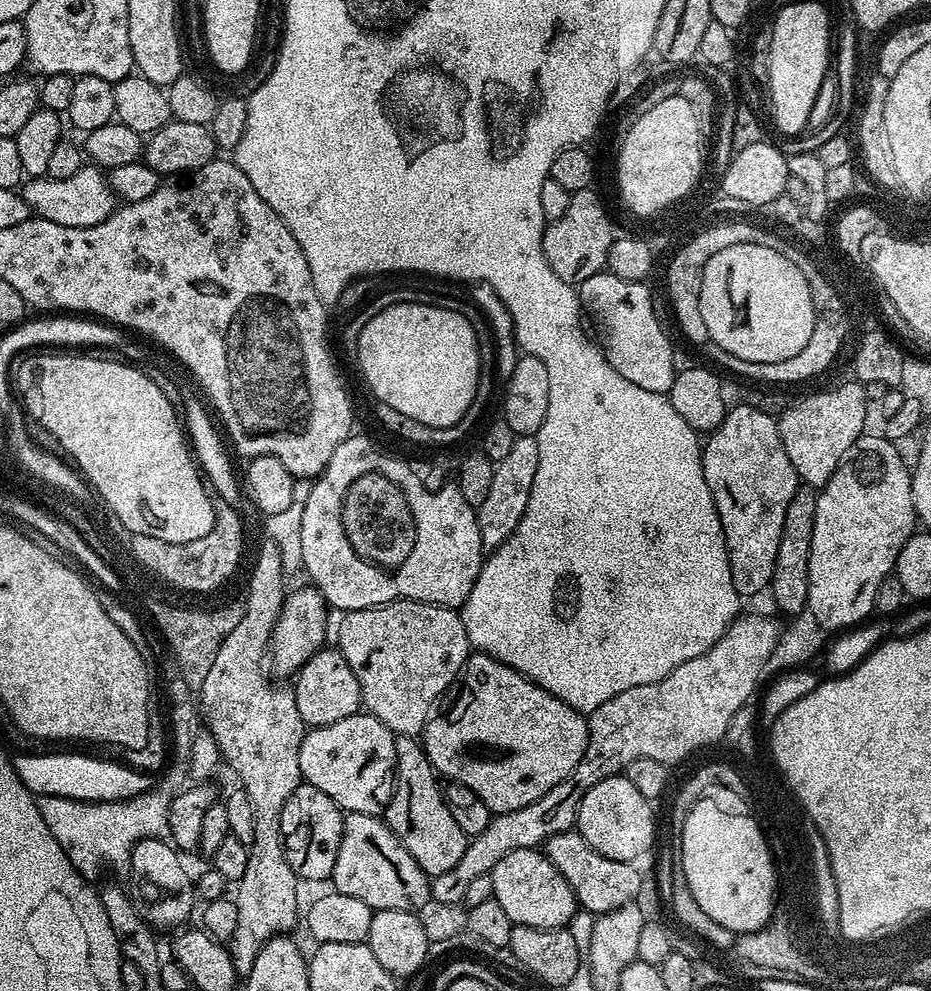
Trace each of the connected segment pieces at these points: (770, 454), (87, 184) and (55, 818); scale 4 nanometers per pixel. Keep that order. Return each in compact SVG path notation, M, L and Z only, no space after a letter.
M745 402L738 404L737 408L729 407L725 411L719 428L703 441L700 461L706 474L706 486L710 486L710 494L722 522L734 590L741 598L748 598L758 595L763 588L765 591L772 583L778 542L782 542L782 526L786 522L786 506L790 506L790 498L794 498L802 481L797 478L794 466L790 466L790 458L786 458L786 446L782 446L777 417Z
M81 166L70 178L52 178L48 175L34 176L23 181L20 197L33 217L58 222L58 226L98 226L117 207L118 200L108 182L108 177L99 167Z
M151 790L129 800L100 803L41 795L36 805L42 814L42 822L49 827L58 846L66 850L67 857L80 875L95 878L103 868L123 873L129 867L136 843L163 837L167 833L169 797L158 791Z

